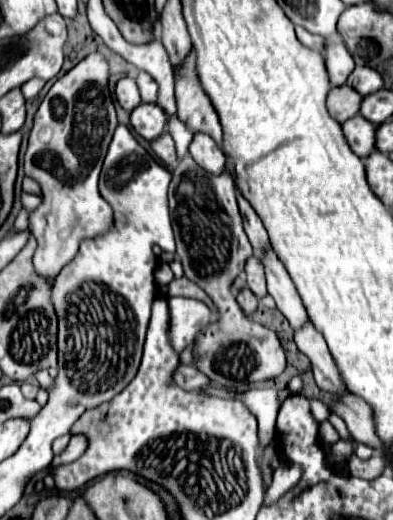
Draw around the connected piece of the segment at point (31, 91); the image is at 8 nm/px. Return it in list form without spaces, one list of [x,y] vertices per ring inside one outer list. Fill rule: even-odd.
[[[33,78],[21,87],[21,91],[26,100],[35,99],[45,85],[45,81],[39,78]]]

